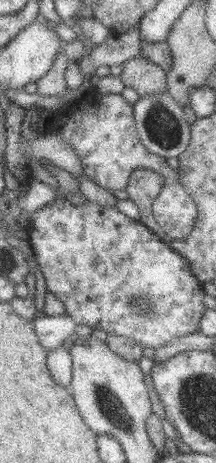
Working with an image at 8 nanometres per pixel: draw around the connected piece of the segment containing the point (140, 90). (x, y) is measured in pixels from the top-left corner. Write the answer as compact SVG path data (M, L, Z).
M142 54L124 62L119 77L125 86L133 88L140 97L168 92L166 70L147 60Z

